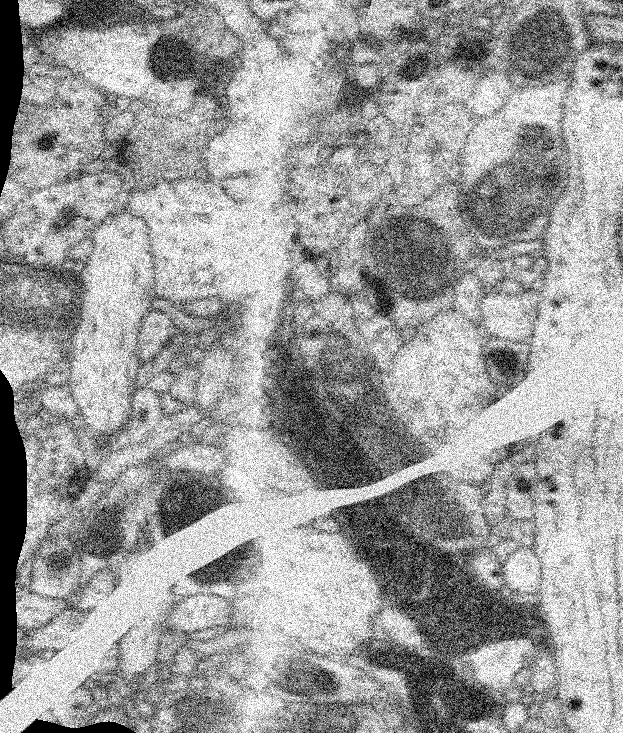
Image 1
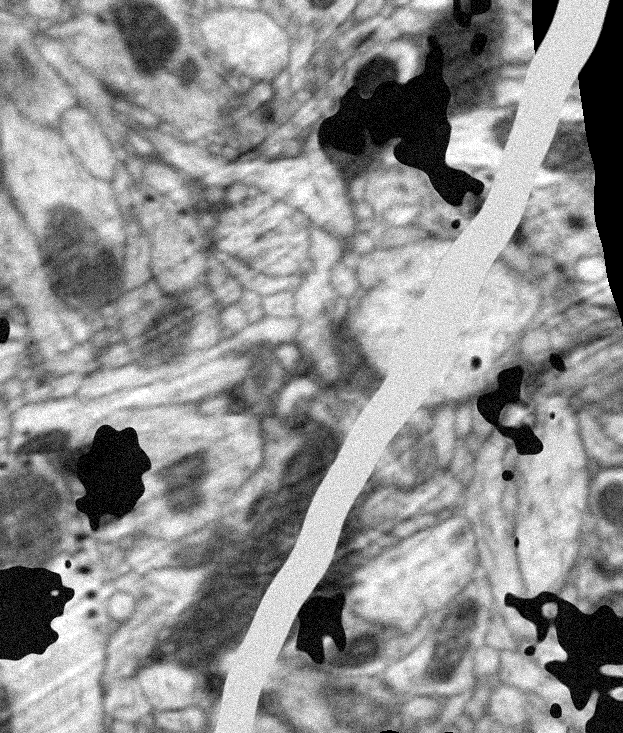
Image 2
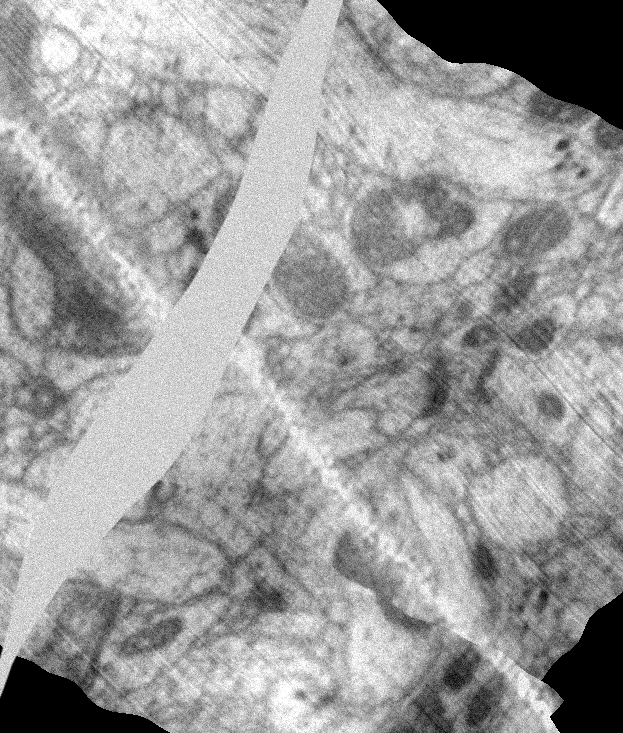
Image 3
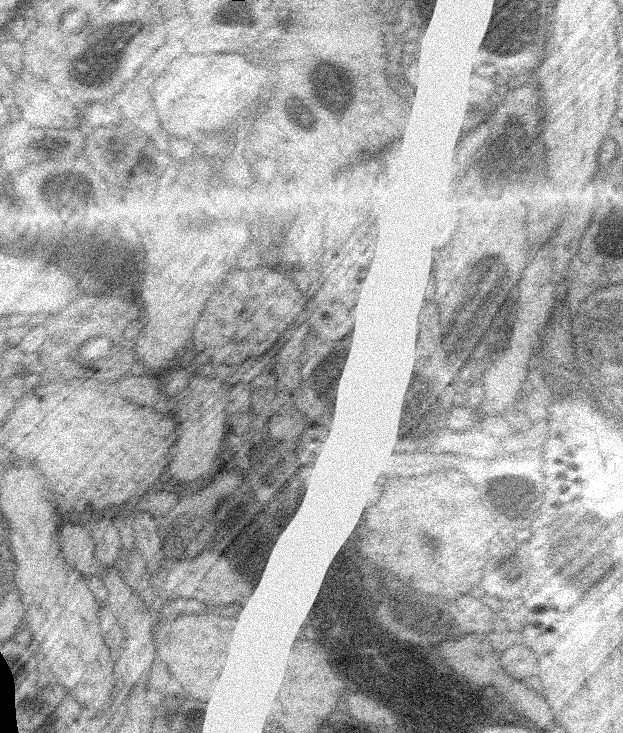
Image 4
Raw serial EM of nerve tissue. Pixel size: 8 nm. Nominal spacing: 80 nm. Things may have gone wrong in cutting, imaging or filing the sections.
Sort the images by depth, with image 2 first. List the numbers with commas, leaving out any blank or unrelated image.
2, 4, 1, 3

